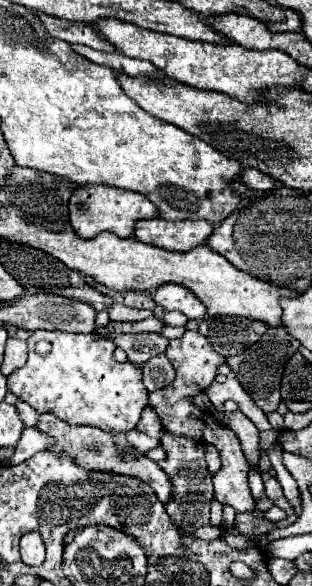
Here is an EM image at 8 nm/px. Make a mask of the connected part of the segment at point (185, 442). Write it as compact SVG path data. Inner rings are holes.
M164 432L162 448L166 452L166 460L158 462L158 466L164 472L168 472L172 486L174 486L172 488L172 500L166 504L166 512L170 514L170 518L176 526L180 526L186 534L190 534L198 526L204 526L210 522L208 502L214 498L212 474L208 472L206 460L204 460L204 444L196 442L188 436L174 436L170 432Z

